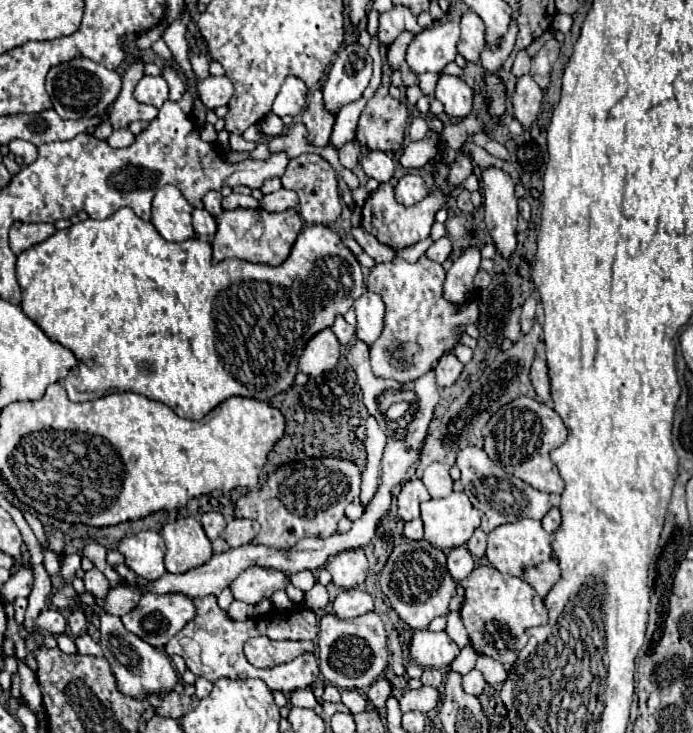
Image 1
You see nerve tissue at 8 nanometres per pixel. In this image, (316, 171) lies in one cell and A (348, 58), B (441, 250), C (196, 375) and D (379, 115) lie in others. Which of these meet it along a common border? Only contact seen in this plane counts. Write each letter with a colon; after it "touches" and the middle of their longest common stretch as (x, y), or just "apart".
A: apart
B: apart
C: touches (319, 223)
D: apart

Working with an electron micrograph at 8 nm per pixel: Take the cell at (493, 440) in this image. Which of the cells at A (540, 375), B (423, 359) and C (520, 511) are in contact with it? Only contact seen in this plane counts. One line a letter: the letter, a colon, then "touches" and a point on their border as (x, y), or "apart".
A: touches (542, 400)
B: apart
C: touches (513, 475)

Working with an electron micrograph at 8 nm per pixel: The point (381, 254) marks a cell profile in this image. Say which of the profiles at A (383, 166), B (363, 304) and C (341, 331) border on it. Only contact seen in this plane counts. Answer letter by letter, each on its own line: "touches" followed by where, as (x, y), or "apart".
A: apart
B: apart
C: apart

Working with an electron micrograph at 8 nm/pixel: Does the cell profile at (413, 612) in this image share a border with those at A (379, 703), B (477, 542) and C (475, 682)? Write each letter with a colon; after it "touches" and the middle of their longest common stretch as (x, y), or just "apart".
A: apart
B: apart
C: apart

